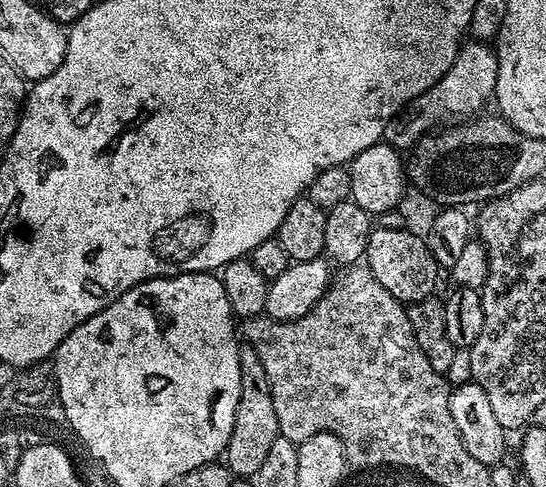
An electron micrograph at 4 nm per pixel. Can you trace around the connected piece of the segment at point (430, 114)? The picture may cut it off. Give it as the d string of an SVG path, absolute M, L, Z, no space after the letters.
M477 40L465 43L454 58L453 66L435 85L426 89L424 93L416 97L406 106L405 110L395 115L393 123L385 126L383 141L397 150L411 149L428 130L446 122L445 124L462 120L477 115L479 110L488 100L495 95L495 84L498 79L497 53L487 44Z

